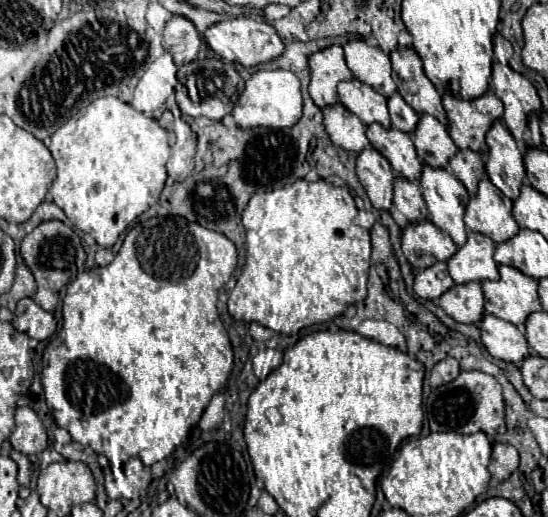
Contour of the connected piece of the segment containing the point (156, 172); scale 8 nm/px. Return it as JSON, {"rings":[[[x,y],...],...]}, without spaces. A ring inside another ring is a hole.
{"rings":[[[116,96],[98,98],[86,110],[72,116],[52,134],[48,148],[58,168],[58,176],[50,186],[52,200],[78,230],[90,234],[102,248],[112,248],[128,224],[158,202],[166,182],[166,162],[170,158],[168,132],[154,118],[144,116]]]}

